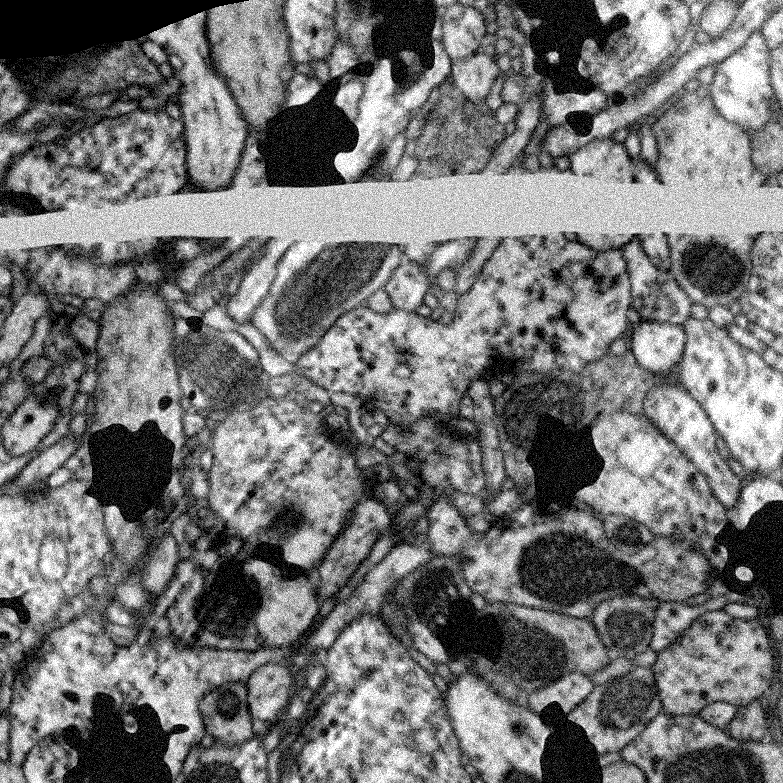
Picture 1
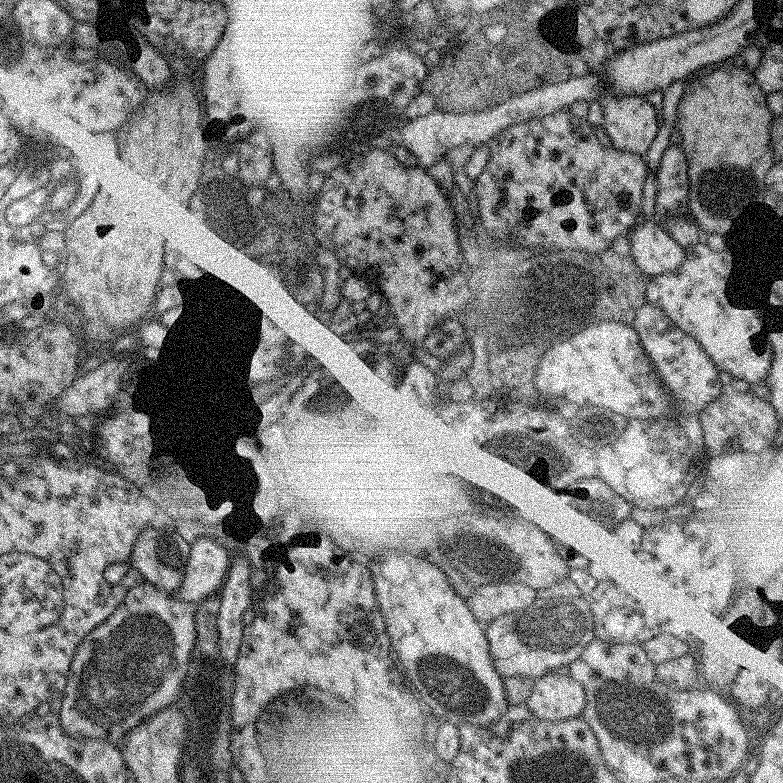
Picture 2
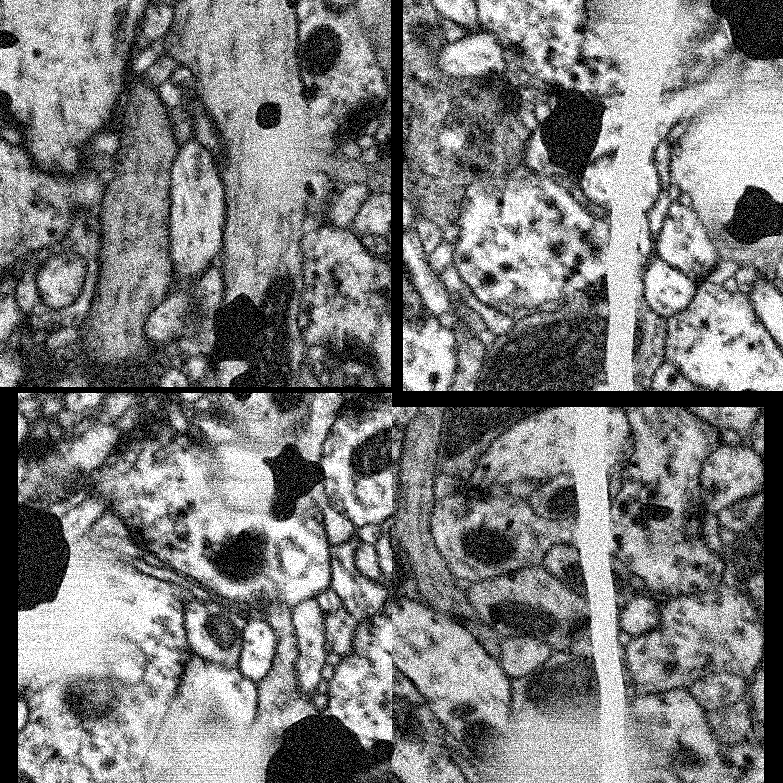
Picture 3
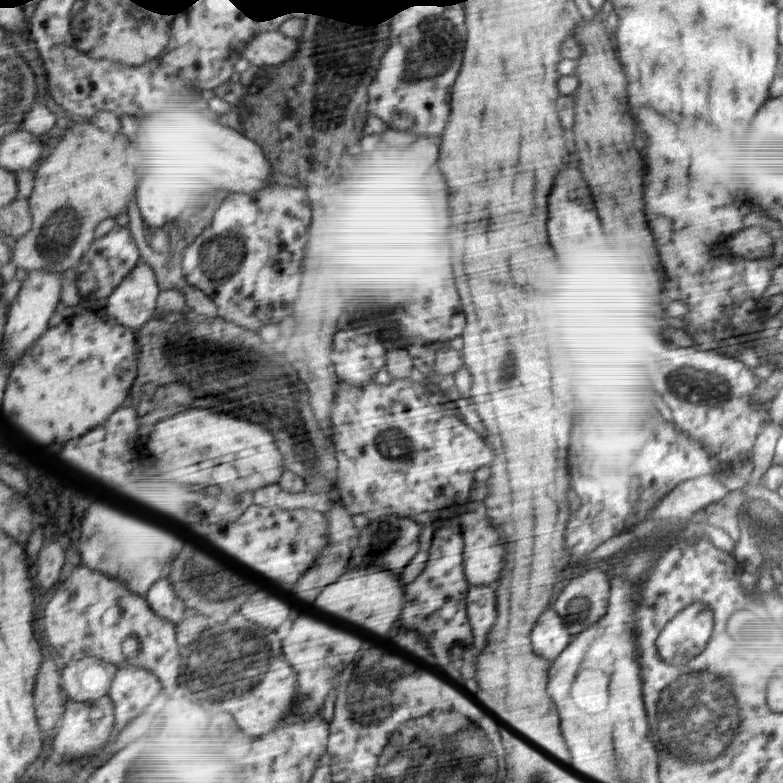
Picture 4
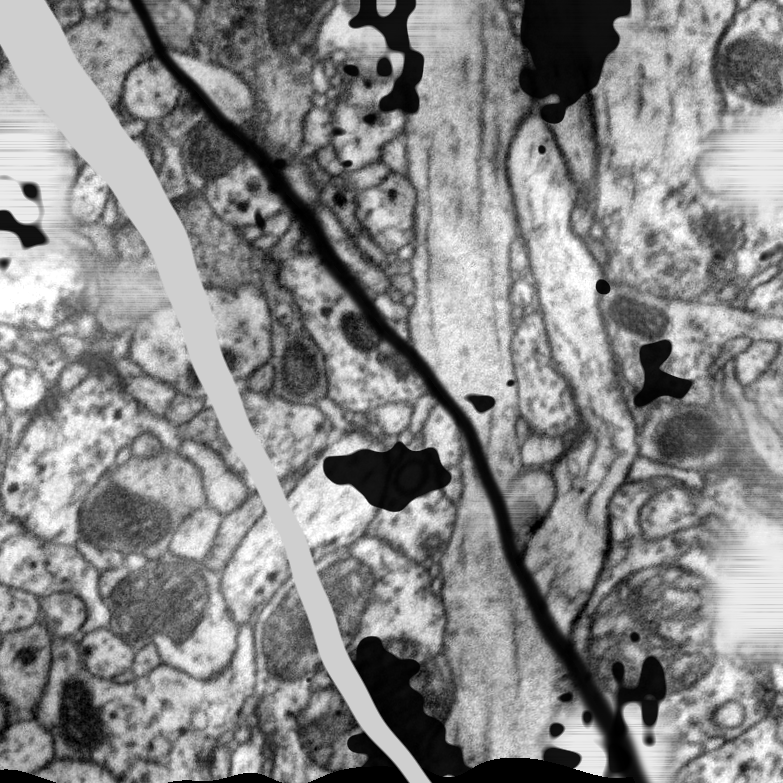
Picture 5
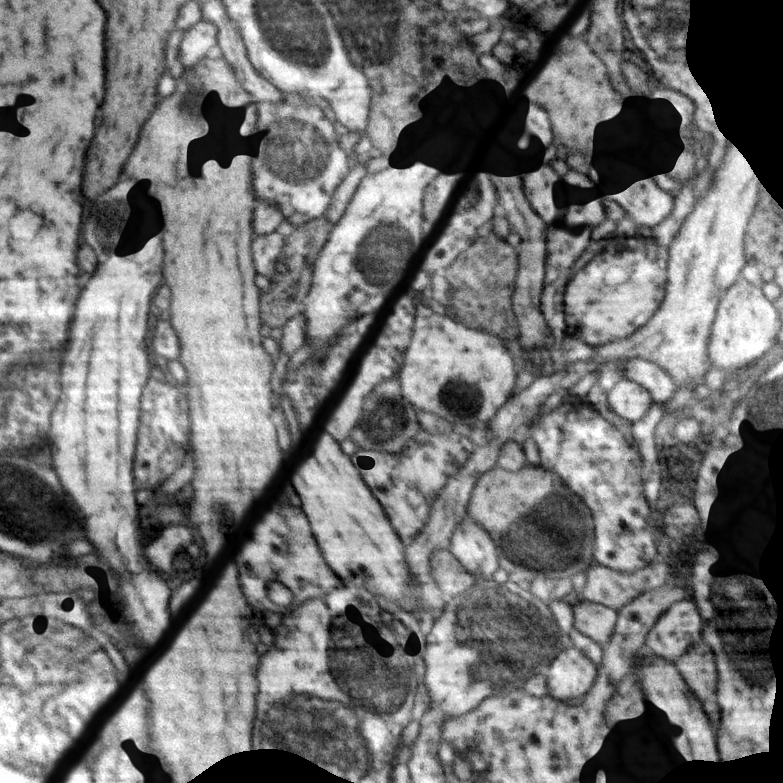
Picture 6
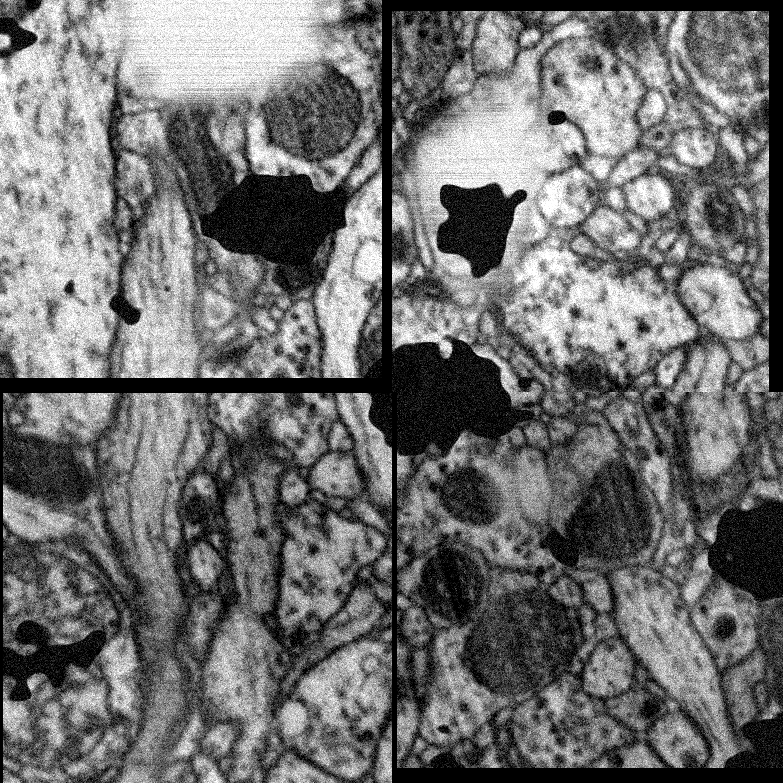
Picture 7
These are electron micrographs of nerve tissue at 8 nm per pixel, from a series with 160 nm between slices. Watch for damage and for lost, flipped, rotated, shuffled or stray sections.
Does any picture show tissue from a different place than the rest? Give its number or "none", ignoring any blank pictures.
none

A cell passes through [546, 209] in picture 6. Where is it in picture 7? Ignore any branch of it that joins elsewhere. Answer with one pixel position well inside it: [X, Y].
[567, 199]

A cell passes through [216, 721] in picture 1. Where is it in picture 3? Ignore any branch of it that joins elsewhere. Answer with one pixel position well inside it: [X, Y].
[216, 635]

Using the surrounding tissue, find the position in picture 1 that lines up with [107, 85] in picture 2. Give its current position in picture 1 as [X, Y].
[85, 251]

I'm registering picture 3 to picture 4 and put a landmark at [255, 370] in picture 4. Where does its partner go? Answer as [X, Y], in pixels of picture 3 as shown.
[522, 362]

